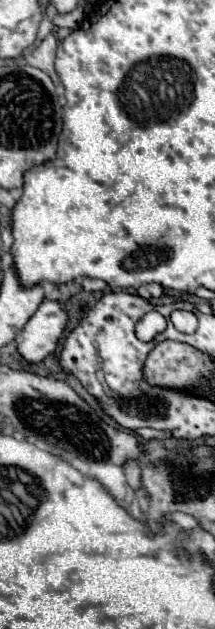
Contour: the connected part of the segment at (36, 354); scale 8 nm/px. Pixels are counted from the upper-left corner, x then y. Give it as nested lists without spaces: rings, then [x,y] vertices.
[[[44,300],[38,306],[38,312],[34,312],[34,316],[26,322],[26,328],[22,328],[18,352],[28,362],[42,362],[56,350],[66,324],[68,314],[64,304],[56,300]]]

